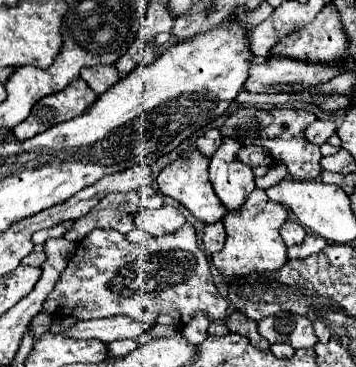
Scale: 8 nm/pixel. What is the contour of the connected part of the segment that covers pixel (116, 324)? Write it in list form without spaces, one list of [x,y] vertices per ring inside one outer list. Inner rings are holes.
[[[111,316],[111,318],[101,318],[101,320],[75,322],[75,326],[69,328],[67,332],[63,332],[63,336],[77,338],[77,340],[97,338],[97,340],[109,344],[113,340],[135,338],[149,328],[153,328],[153,324],[141,324],[137,320],[129,320],[129,316]]]

